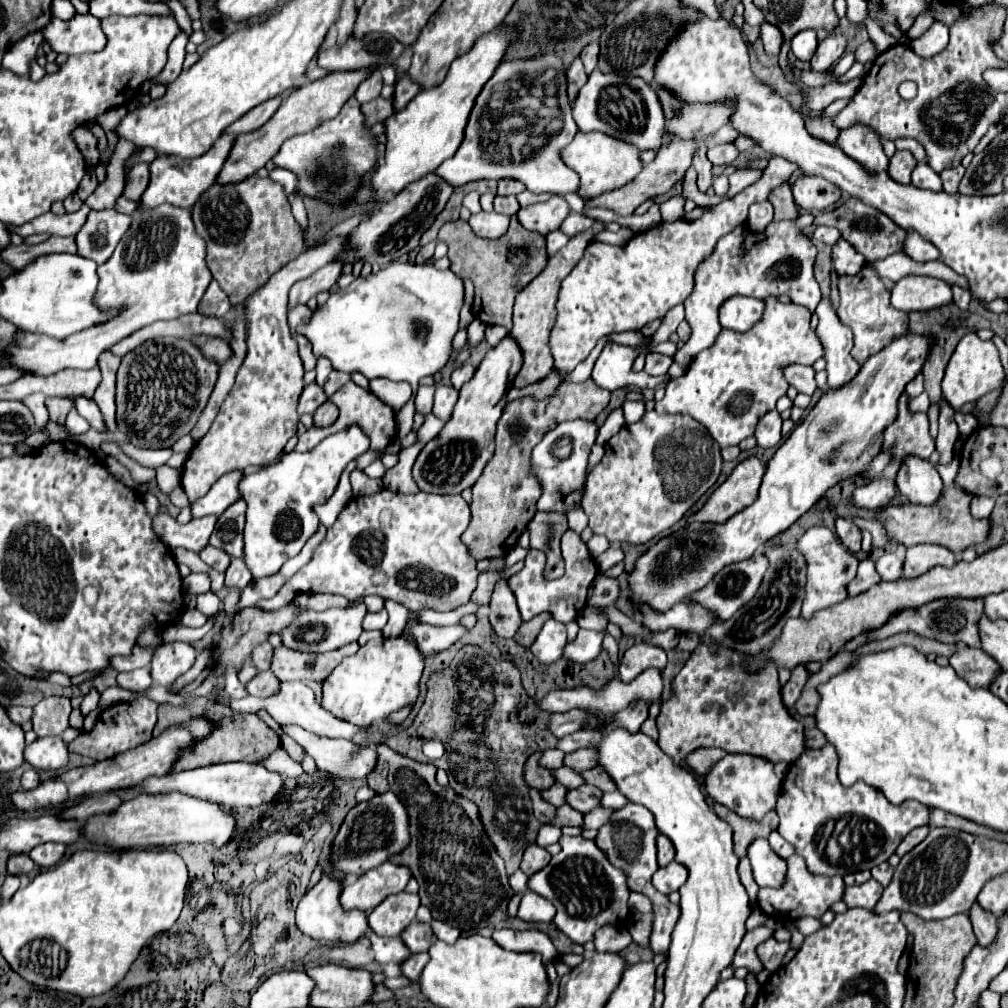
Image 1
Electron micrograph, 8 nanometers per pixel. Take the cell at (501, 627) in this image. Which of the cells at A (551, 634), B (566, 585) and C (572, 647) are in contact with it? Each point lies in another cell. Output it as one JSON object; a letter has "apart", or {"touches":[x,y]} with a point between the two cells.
{"A":"apart","B":{"touches":[515,599]},"C":"apart"}

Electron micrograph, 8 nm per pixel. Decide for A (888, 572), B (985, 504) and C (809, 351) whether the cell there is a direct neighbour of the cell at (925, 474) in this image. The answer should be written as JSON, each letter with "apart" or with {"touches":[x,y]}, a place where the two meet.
{"A":"apart","B":"apart","C":"apart"}

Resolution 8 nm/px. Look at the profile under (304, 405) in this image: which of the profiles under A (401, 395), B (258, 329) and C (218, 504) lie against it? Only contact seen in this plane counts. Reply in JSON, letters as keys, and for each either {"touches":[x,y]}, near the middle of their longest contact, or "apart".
{"A":"apart","B":{"touches":[297,402]},"C":"apart"}

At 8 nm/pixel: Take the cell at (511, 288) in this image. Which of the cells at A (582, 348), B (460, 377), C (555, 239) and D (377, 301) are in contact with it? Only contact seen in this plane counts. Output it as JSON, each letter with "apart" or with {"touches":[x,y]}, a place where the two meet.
{"A":"apart","B":"apart","C":{"touches":[546,245]},"D":{"touches":[456,273]}}

